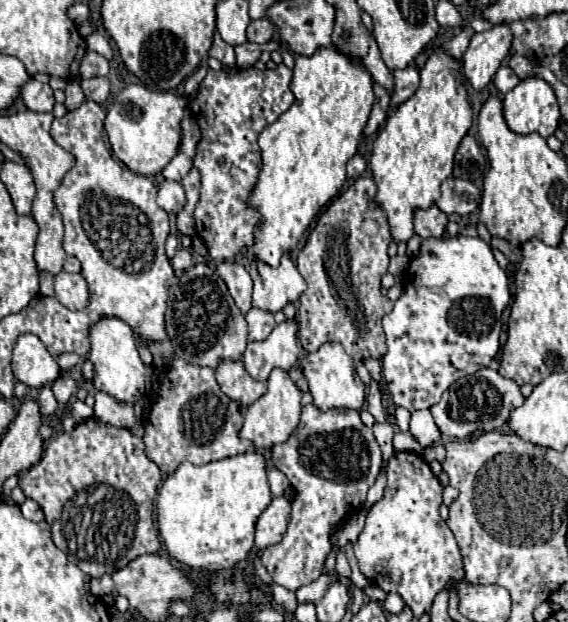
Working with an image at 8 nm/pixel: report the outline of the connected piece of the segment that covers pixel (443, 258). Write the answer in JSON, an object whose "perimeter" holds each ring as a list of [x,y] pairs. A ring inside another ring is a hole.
{"perimeter":[[[453,236],[453,238],[425,238],[421,242],[421,250],[419,254],[411,260],[405,276],[403,276],[403,296],[395,302],[393,310],[383,318],[383,330],[387,336],[387,354],[383,356],[383,378],[387,384],[387,390],[391,392],[391,398],[397,406],[405,406],[409,412],[421,410],[421,408],[431,408],[433,402],[441,400],[441,394],[459,378],[475,374],[477,370],[489,366],[489,362],[495,358],[495,354],[499,352],[499,332],[501,332],[501,312],[503,308],[509,304],[511,294],[509,294],[509,282],[507,282],[507,274],[503,272],[503,268],[497,264],[491,246],[481,240],[479,236],[471,238],[471,236]]]}

